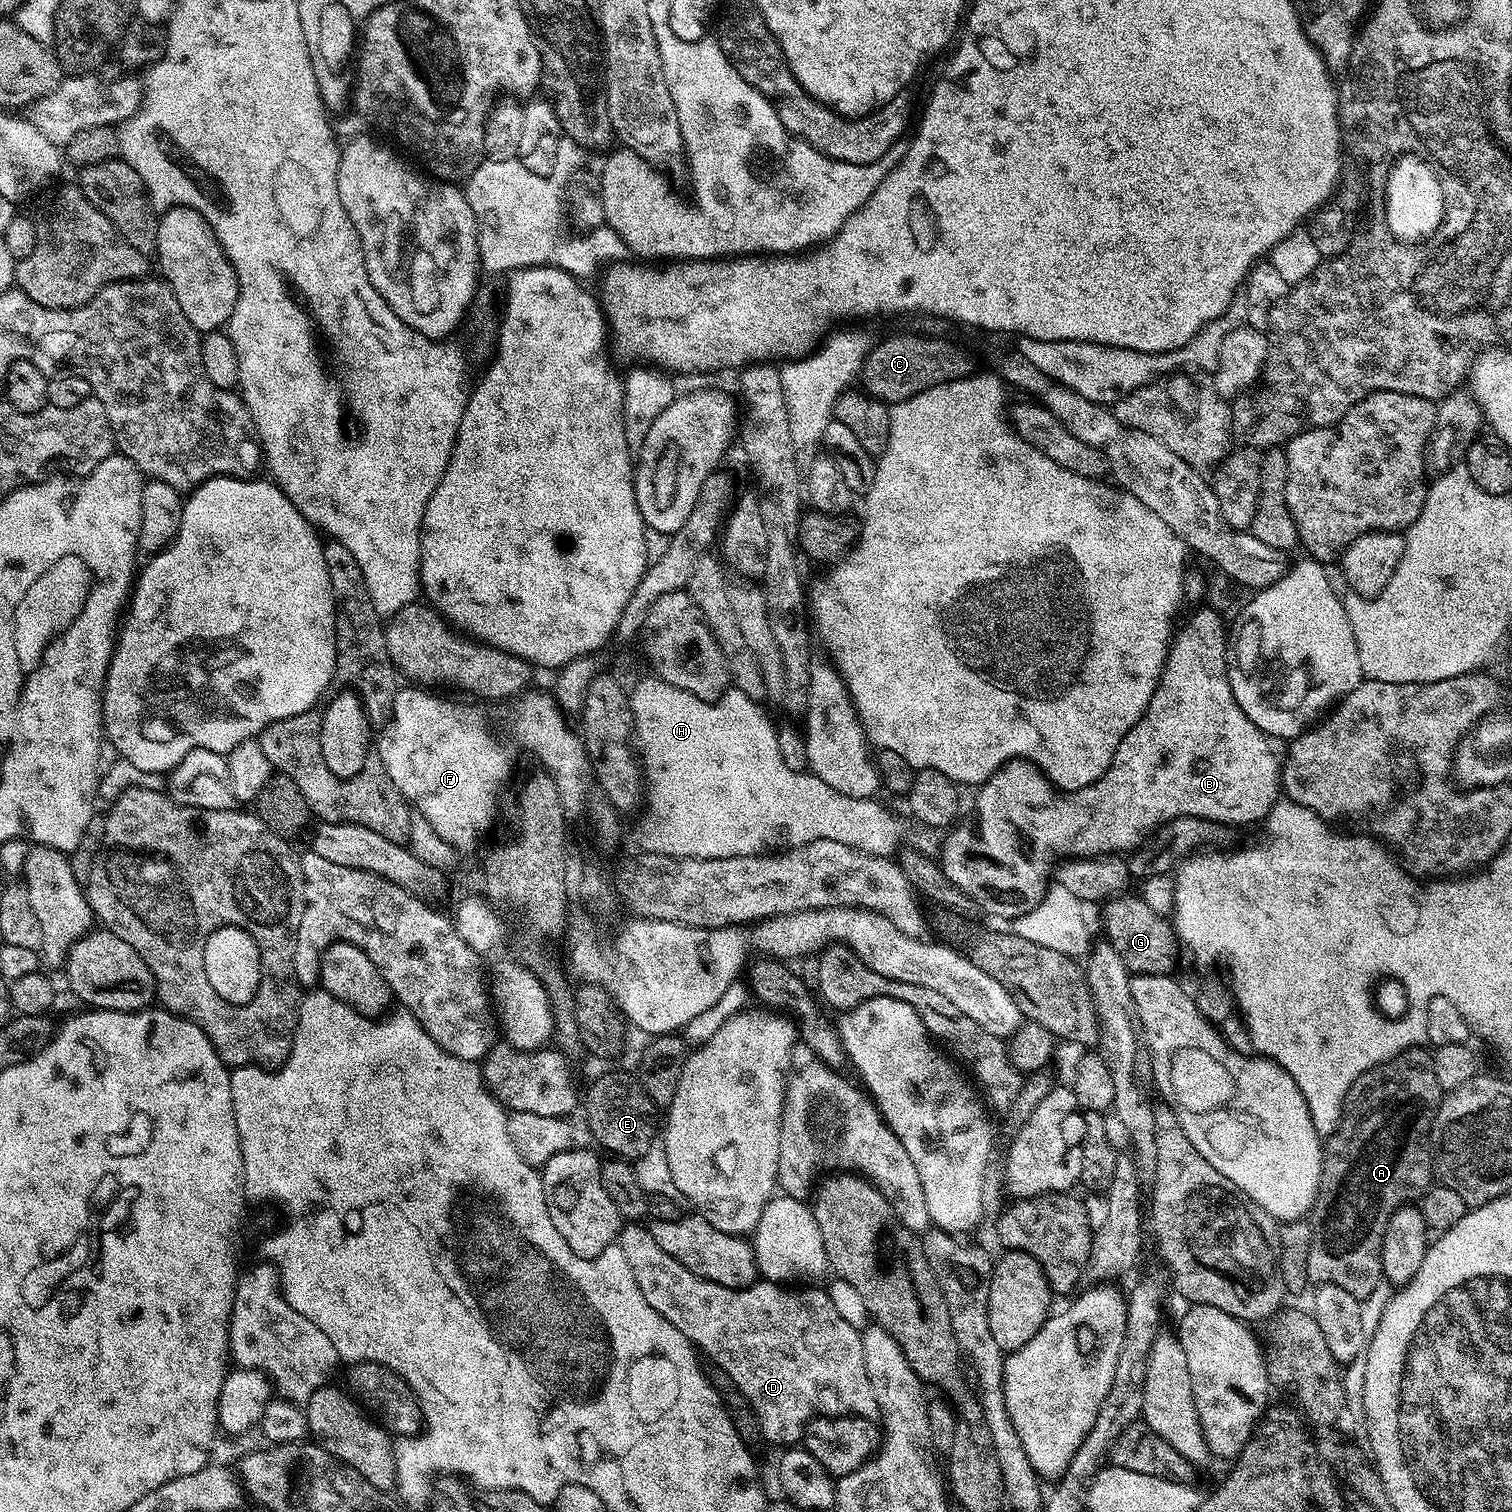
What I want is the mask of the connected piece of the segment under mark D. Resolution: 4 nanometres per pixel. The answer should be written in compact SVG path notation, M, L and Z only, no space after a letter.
M628 1222L621 1227L618 1246L622 1254L626 1254L630 1270L634 1270L634 1282L638 1282L642 1298L646 1298L671 1327L682 1330L685 1338L705 1357L716 1360L717 1366L732 1379L733 1386L748 1399L760 1423L760 1432L770 1443L799 1445L804 1428L815 1416L861 1416L871 1421L879 1417L876 1388L866 1374L861 1329L856 1329L836 1309L835 1302L826 1293L819 1292L819 1287L793 1290L771 1282L757 1282L747 1288L727 1288L703 1280L686 1270L678 1258L670 1258L670 1254L654 1242L654 1234L640 1222Z

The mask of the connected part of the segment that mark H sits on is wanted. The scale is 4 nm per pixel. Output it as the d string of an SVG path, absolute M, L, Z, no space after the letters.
M655 674L645 675L638 686L630 693L632 702L632 727L634 740L638 745L639 755L642 757L644 779L646 781L646 799L642 804L644 818L640 822L640 844L645 853L657 852L663 856L683 856L695 860L717 860L718 858L730 858L731 856L758 856L769 851L771 844L784 844L780 846L795 846L809 844L814 841L842 842L842 846L850 846L854 850L862 850L866 854L875 856L895 857L905 843L904 824L888 808L879 804L879 799L873 798L846 798L833 790L822 778L813 776L811 771L795 772L790 770L783 762L782 752L779 749L777 737L777 725L772 725L772 720L760 709L757 701L746 698L742 690L729 687L722 696L711 700L703 700L689 692L678 690L678 686L670 686L670 682L660 679Z

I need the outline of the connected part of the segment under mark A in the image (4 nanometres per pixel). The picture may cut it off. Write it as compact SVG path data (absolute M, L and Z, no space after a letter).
M1427 1047L1407 1048L1405 1052L1390 1058L1385 1064L1379 1064L1363 1072L1354 1082L1354 1086L1350 1086L1348 1096L1344 1100L1344 1113L1340 1119L1340 1124L1334 1130L1334 1134L1323 1141L1324 1161L1322 1162L1322 1174L1320 1175L1320 1189L1316 1195L1316 1201L1312 1203L1310 1213L1312 1241L1310 1242L1310 1258L1308 1259L1308 1278L1313 1285L1333 1284L1334 1286L1342 1286L1342 1290L1347 1290L1348 1293L1354 1294L1357 1300L1364 1302L1367 1301L1367 1296L1379 1284L1382 1284L1382 1238L1386 1234L1386 1226L1390 1222L1390 1218L1398 1209L1405 1207L1409 1202L1415 1201L1417 1197L1427 1192L1434 1184L1430 1137L1432 1125L1435 1124L1436 1115L1440 1109L1441 1099L1442 1090L1438 1086L1438 1078L1434 1075L1432 1052Z

